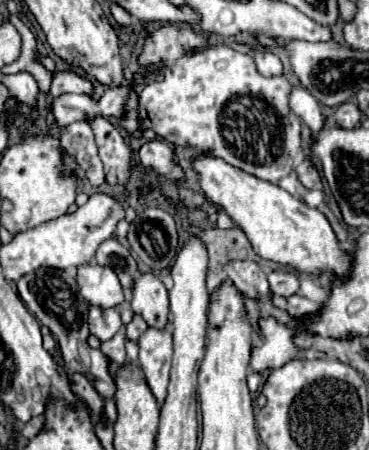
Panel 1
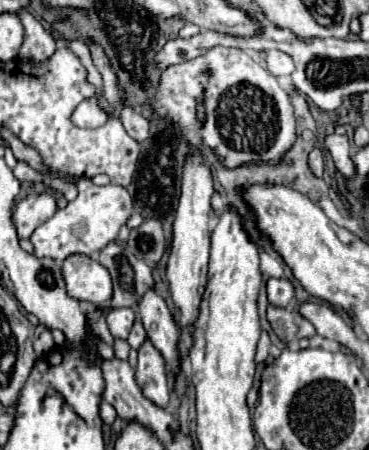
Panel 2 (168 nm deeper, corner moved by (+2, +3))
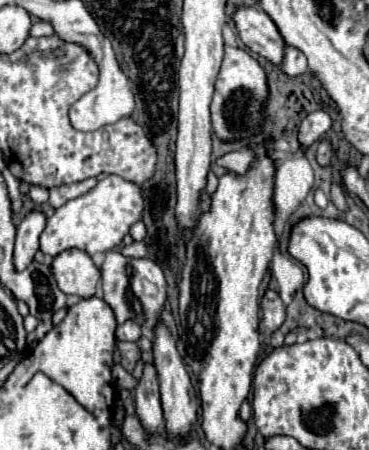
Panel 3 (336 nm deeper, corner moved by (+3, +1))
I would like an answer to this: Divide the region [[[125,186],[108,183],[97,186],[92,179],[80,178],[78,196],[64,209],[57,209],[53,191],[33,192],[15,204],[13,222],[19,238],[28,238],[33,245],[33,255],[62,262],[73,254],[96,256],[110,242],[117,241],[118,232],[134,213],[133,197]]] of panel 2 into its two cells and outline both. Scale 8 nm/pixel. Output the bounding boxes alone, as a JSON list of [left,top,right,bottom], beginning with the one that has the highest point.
[[29,178,134,262],[13,191,57,238]]

